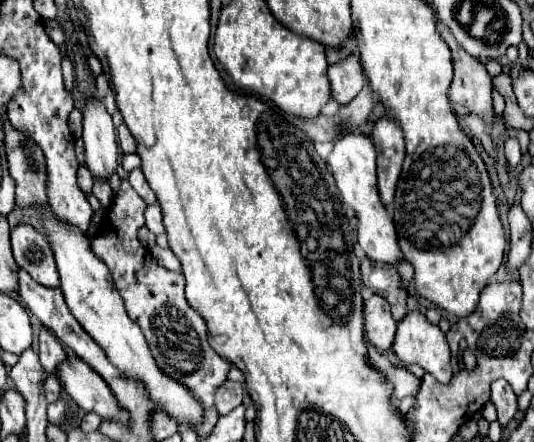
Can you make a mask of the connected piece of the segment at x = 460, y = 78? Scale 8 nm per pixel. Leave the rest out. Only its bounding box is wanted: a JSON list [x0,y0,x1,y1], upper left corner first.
[442,30,496,128]

